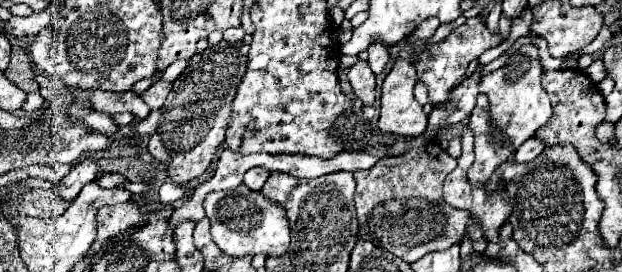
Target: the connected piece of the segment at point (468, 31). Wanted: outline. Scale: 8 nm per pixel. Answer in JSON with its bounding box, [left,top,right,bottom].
[416,18,500,107]

